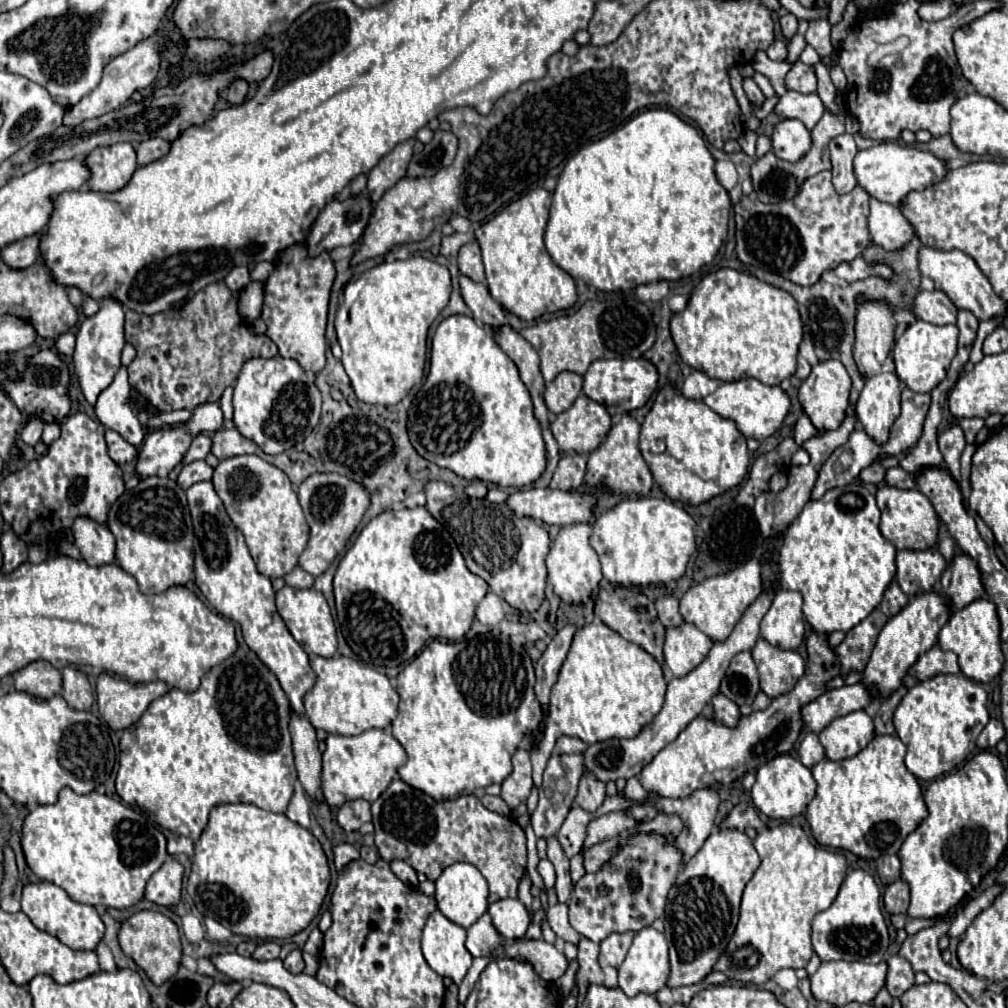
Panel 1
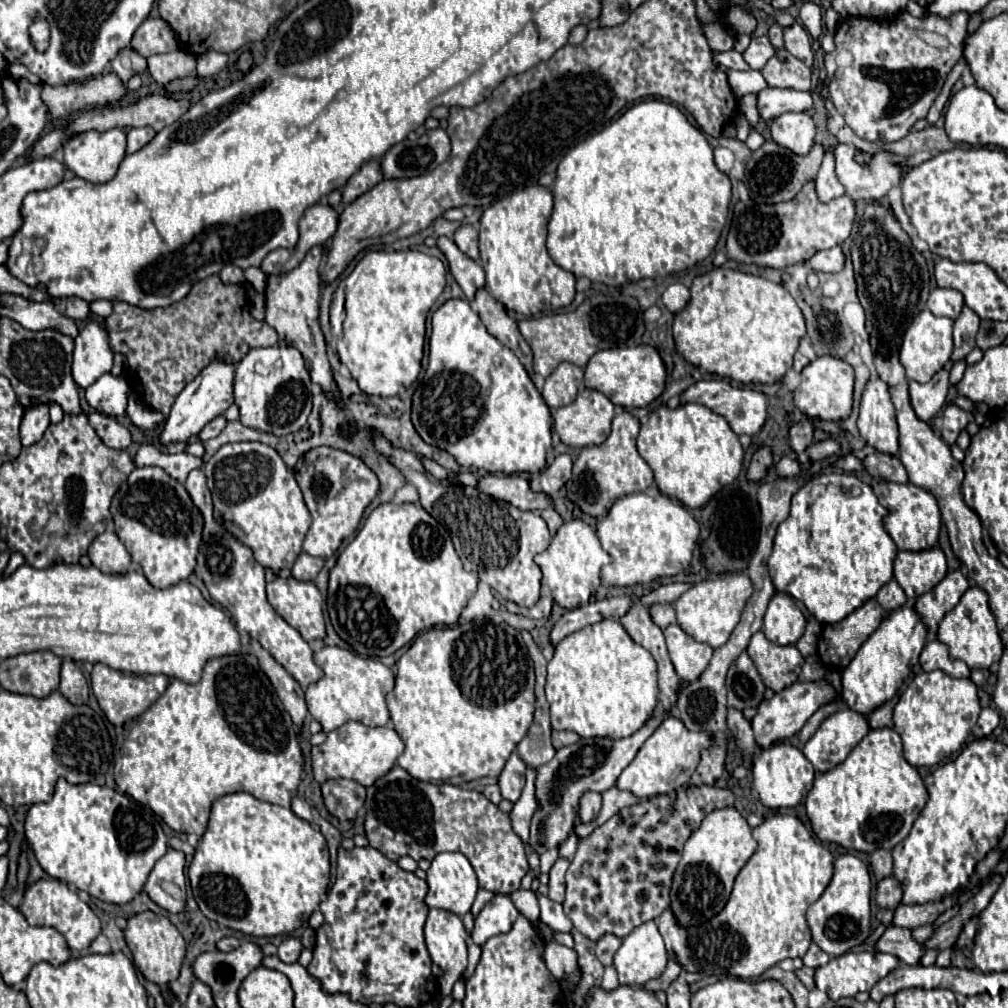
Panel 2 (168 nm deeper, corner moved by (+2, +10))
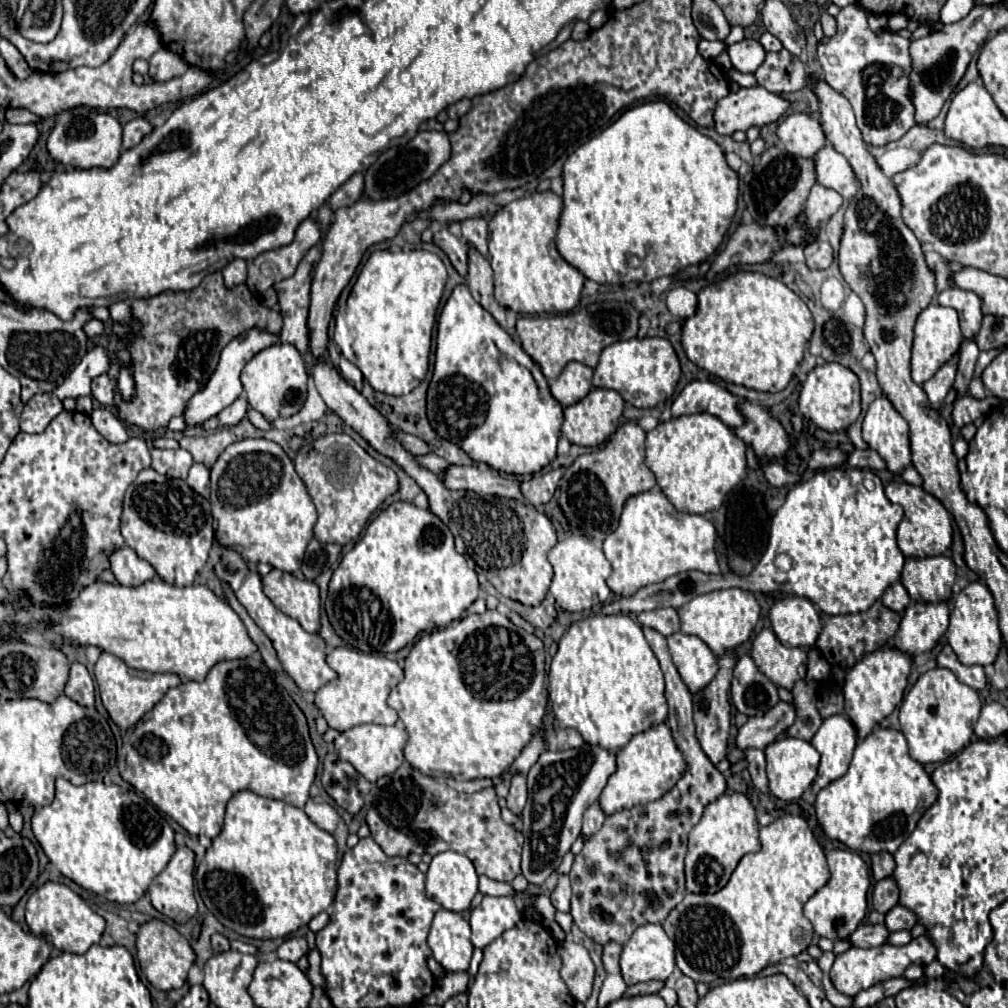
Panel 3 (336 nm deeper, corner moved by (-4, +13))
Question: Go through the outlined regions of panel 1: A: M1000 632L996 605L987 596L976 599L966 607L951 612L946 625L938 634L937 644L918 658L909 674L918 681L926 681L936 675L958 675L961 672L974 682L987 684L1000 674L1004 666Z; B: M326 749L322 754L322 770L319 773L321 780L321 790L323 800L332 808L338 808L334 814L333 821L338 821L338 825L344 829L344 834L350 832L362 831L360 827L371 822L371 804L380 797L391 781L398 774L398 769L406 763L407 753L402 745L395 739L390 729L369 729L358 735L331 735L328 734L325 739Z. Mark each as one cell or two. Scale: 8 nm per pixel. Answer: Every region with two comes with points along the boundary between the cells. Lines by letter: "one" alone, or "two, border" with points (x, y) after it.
A: two, border (937, 643), (941, 648), (950, 649), (956, 655), (960, 671)
B: two, border (371, 803), (364, 798), (353, 798), (346, 800), (337, 807)

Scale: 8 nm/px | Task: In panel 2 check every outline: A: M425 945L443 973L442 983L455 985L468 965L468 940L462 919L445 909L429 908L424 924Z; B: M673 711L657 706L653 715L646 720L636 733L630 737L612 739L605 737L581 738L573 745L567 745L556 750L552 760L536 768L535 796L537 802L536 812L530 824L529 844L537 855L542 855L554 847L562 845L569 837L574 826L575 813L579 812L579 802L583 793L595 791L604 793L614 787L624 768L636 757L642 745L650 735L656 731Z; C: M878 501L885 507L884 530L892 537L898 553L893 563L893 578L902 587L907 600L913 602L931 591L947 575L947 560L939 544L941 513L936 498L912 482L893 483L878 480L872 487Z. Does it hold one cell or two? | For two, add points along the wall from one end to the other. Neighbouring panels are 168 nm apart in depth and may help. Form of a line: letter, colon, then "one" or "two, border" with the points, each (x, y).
A: one
B: one
C: two, border (937, 545), (921, 550), (898, 550)

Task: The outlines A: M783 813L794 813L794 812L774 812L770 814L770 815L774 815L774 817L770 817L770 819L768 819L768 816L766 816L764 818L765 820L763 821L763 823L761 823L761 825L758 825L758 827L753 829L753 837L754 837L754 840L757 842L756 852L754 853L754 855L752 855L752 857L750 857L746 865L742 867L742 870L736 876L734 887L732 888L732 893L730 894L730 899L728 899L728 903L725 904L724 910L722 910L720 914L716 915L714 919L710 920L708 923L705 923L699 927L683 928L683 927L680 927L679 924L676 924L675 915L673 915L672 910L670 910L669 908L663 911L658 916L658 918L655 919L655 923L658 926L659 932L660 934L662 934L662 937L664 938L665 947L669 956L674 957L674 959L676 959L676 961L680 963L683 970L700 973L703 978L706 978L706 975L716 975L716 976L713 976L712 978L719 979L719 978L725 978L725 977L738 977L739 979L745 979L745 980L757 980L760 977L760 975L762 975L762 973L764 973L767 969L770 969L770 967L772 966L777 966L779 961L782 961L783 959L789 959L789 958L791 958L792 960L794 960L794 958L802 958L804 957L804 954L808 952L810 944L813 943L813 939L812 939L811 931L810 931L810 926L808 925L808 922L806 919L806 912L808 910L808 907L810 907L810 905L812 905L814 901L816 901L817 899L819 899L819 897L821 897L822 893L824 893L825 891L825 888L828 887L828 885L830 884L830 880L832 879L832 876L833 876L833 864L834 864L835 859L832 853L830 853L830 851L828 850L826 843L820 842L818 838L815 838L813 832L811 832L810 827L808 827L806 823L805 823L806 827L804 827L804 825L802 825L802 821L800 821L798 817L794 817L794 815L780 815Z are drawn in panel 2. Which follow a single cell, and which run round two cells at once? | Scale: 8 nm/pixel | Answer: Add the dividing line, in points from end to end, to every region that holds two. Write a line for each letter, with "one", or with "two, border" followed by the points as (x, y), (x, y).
A: one

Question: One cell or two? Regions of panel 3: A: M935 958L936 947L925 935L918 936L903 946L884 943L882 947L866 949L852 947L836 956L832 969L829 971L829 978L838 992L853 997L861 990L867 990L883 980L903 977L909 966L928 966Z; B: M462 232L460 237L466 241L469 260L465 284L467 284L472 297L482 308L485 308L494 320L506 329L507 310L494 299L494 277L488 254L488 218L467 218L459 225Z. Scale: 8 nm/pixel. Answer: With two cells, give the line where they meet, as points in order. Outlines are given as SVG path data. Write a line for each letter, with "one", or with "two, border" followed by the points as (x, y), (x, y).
A: one
B: two, border (467, 243), (473, 245), (486, 257)

